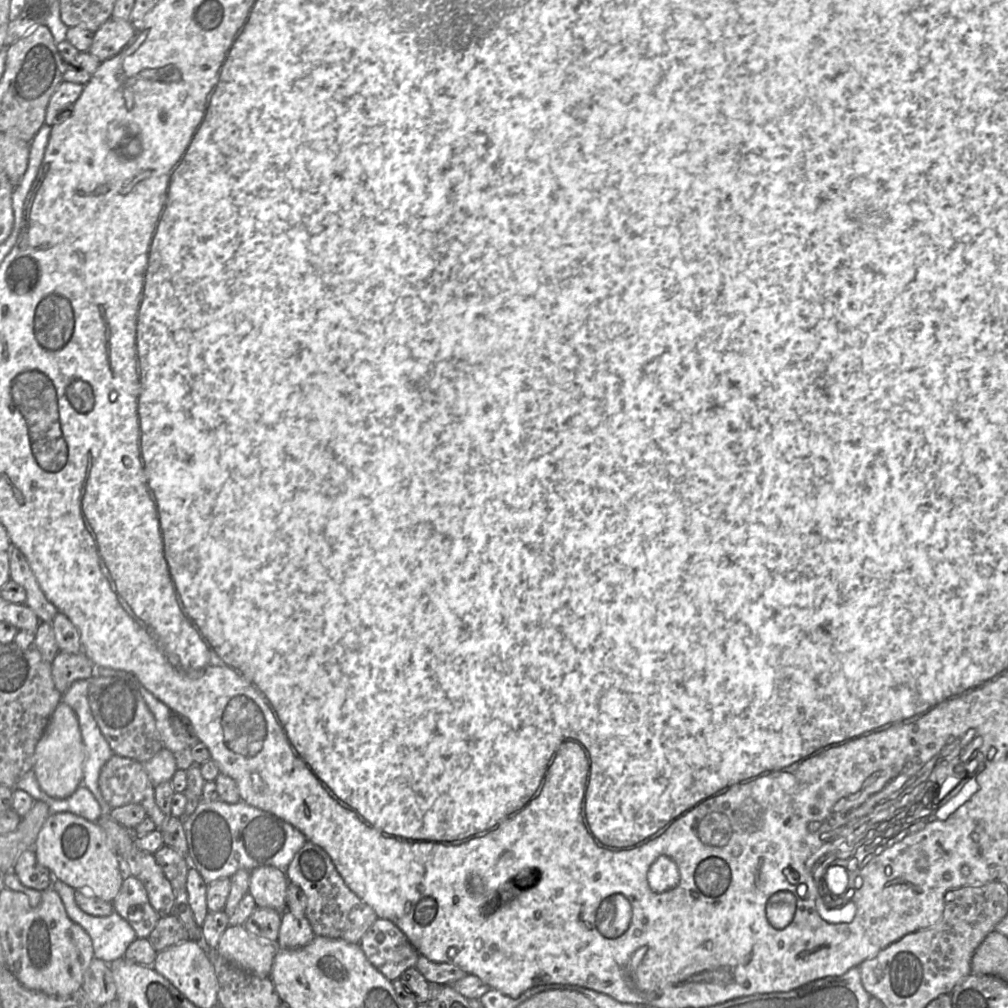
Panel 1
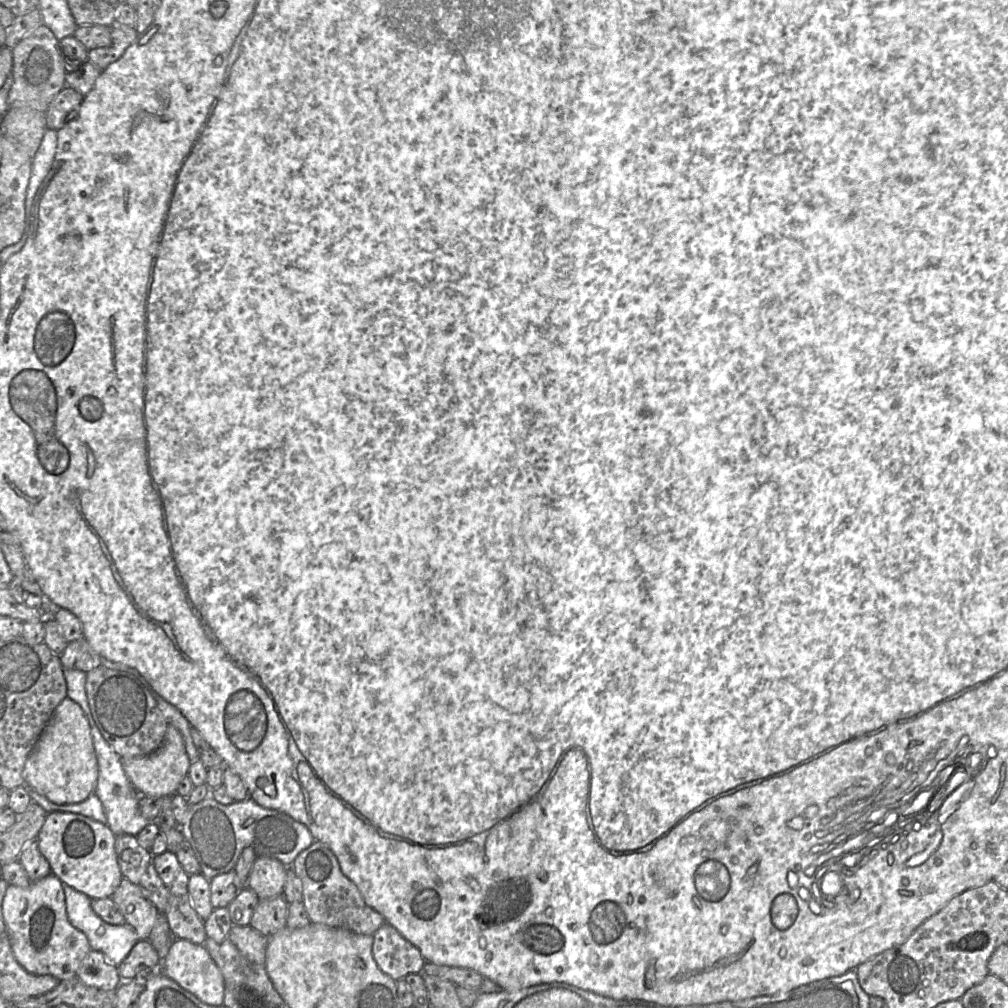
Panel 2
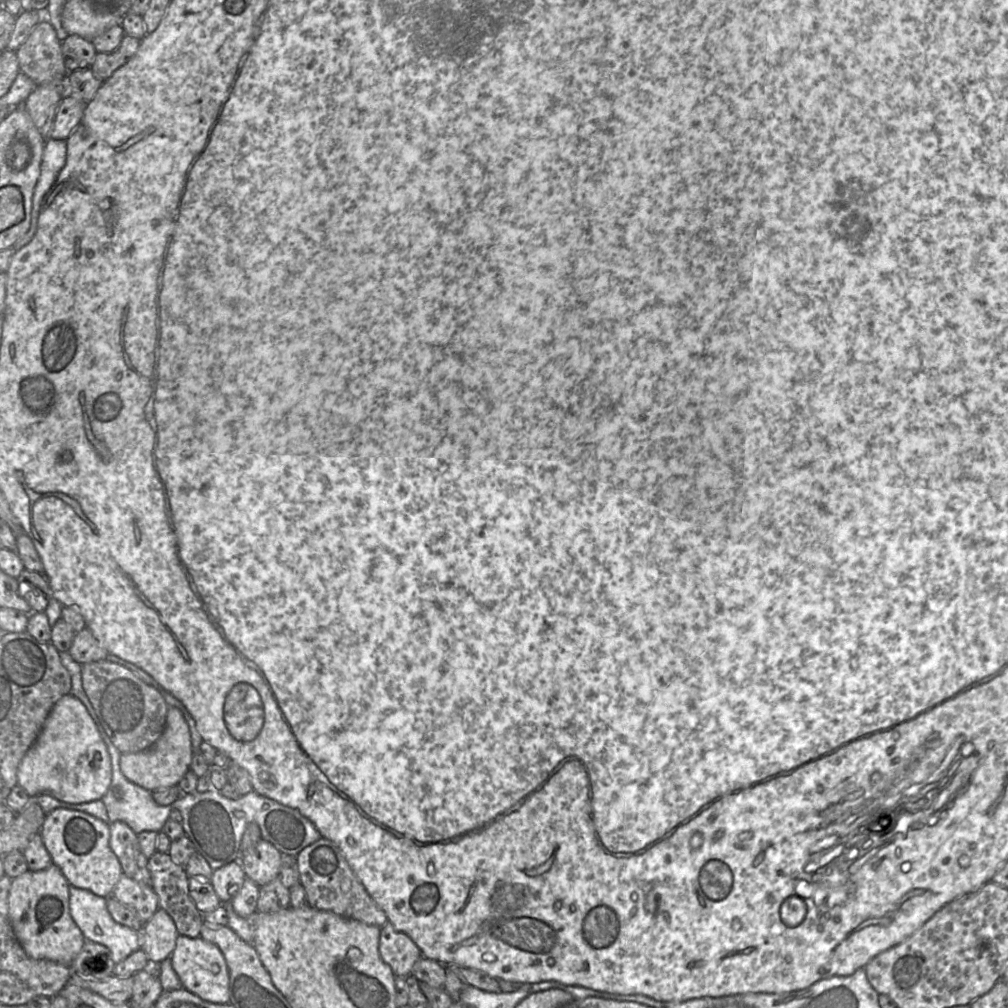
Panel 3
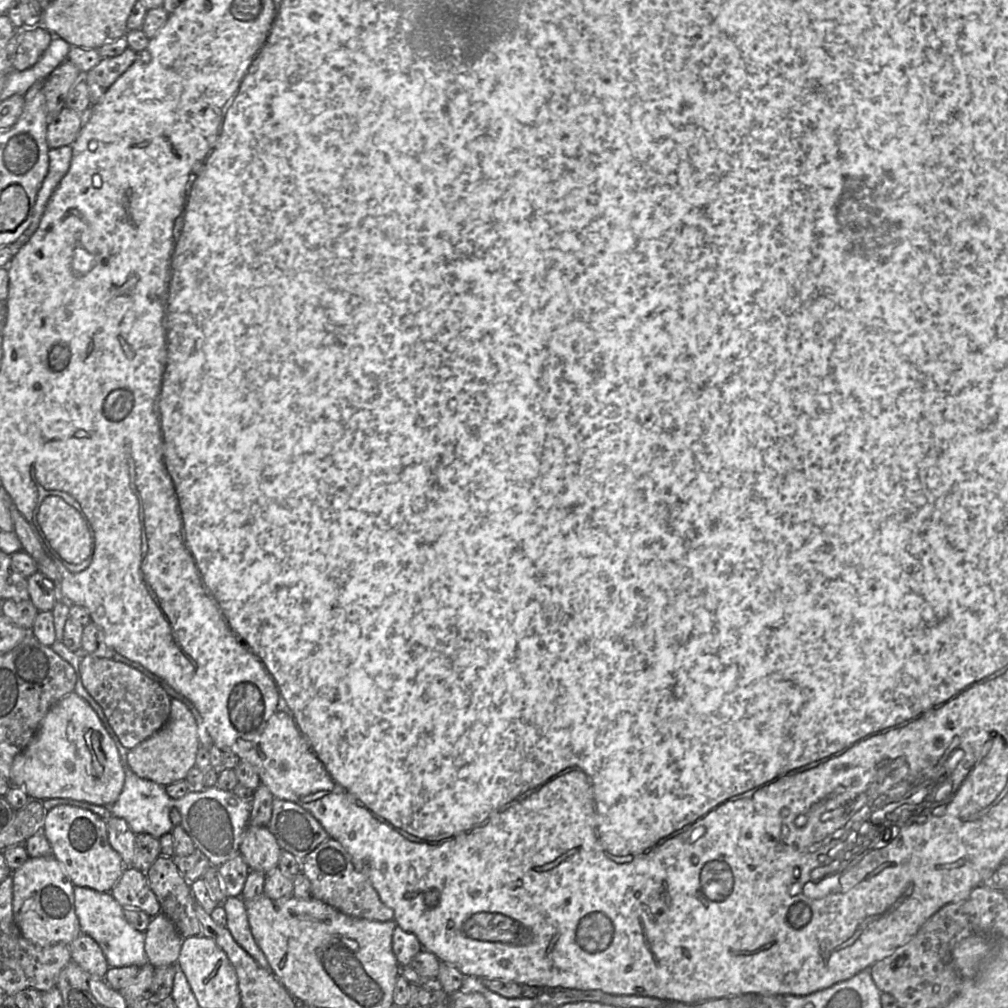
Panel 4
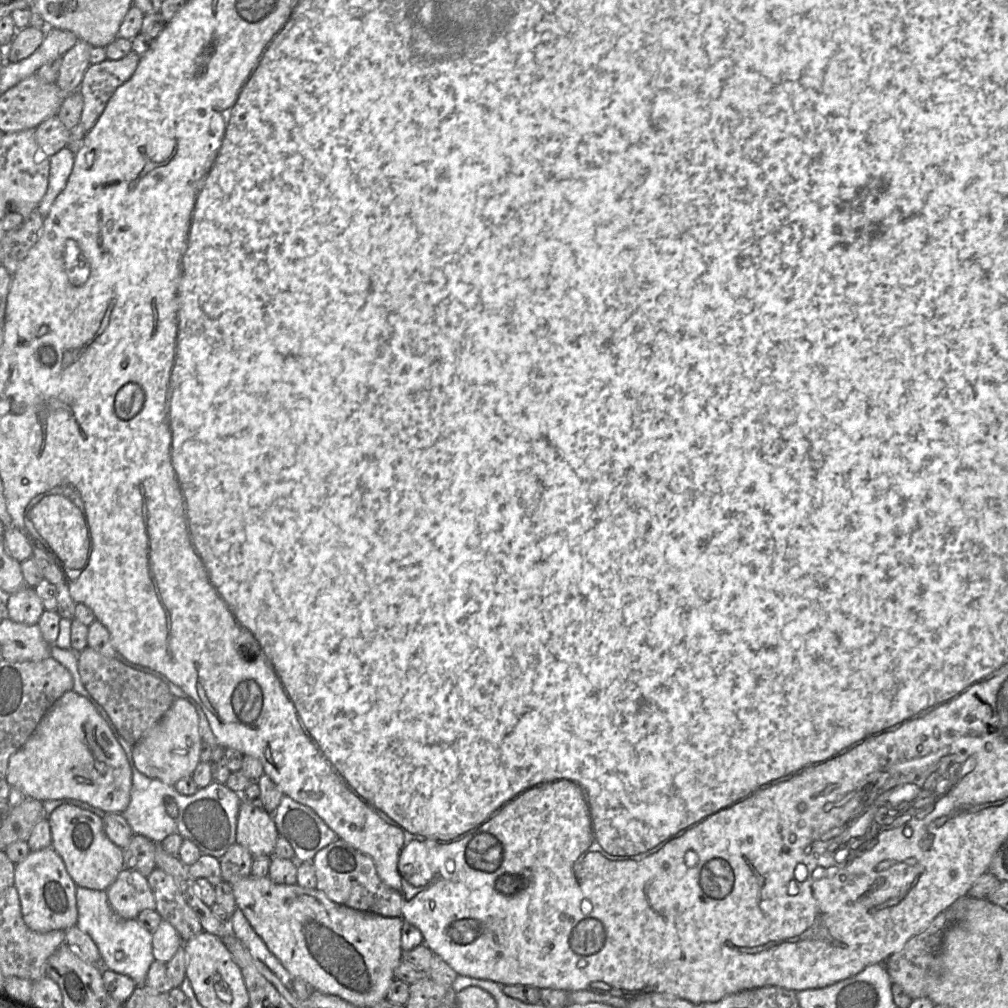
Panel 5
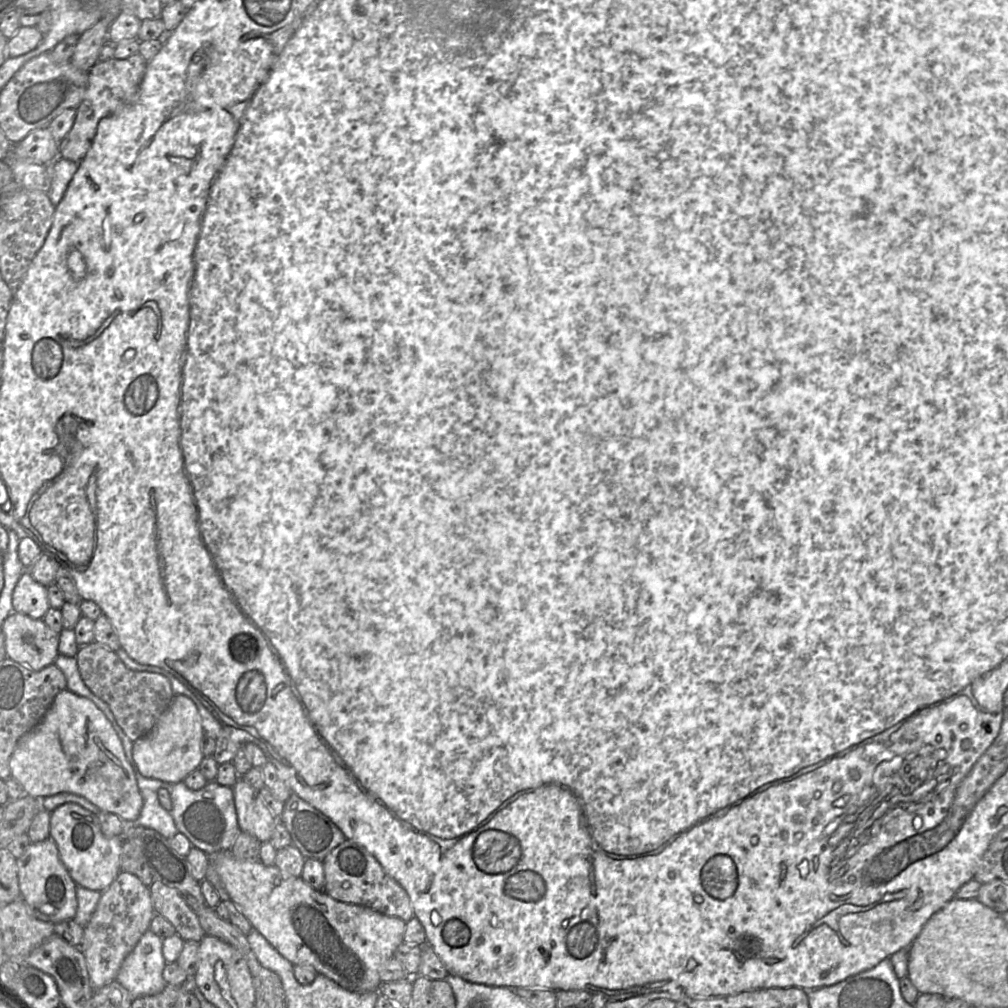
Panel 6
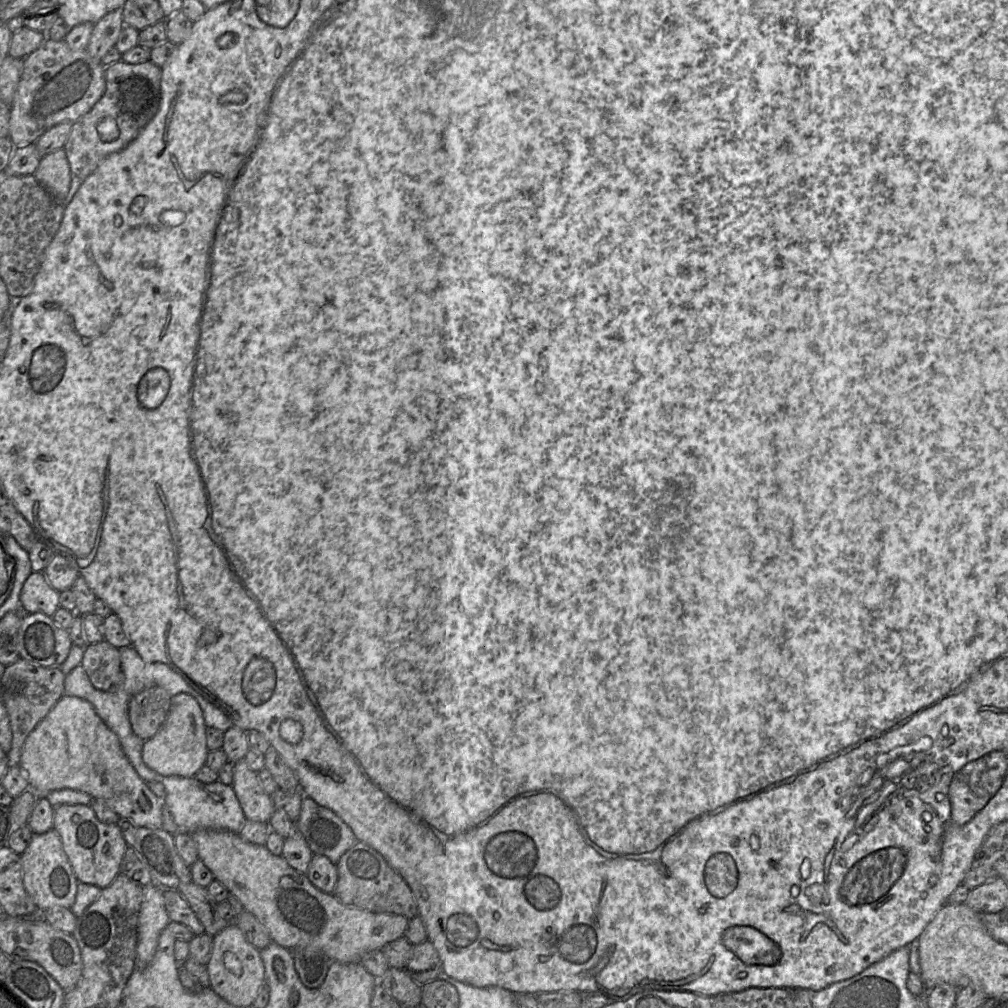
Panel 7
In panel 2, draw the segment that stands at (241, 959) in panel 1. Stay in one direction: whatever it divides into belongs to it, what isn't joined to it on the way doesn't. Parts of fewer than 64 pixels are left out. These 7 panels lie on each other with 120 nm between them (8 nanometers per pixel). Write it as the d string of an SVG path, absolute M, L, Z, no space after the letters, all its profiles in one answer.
M233 925L227 937L251 962L265 966L269 937L250 925Z

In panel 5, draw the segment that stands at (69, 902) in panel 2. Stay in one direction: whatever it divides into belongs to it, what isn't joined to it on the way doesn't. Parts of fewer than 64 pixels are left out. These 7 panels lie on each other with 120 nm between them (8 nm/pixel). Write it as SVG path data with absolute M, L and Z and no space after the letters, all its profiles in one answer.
M76 888L78 919L76 926L89 935L98 947L100 966L113 972L129 976L138 986L144 986L148 970L153 963L152 933L136 919L124 919L110 907L106 891Z

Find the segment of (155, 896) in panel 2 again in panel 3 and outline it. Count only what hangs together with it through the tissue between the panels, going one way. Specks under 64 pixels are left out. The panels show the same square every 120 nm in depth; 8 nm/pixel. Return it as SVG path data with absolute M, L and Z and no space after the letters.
M122 821L108 824L109 846L121 864L123 875L152 887L149 859L142 853L137 835Z

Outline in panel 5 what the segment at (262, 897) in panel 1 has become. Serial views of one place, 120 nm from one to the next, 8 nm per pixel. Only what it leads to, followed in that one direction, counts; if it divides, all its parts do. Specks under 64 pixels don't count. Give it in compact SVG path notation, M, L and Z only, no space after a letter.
M243 799L238 810L236 843L245 847L253 857L273 856L278 836L279 833L273 820L273 814Z

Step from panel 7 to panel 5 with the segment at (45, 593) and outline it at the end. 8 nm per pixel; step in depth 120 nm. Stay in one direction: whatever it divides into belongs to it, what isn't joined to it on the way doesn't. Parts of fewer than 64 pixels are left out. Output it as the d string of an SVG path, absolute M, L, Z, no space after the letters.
M24 586L9 595L7 617L26 625L37 624L45 608L33 587Z

